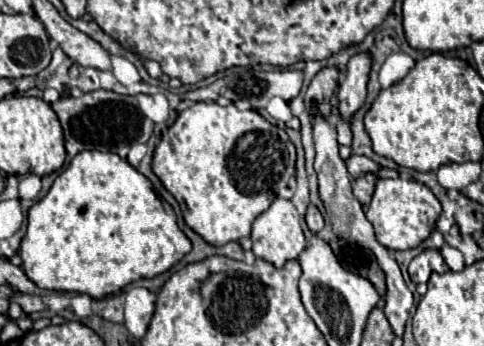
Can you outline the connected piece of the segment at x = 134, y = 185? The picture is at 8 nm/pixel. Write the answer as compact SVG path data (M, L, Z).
M84 150L58 174L48 194L28 210L28 230L20 244L22 270L44 290L80 292L92 298L110 296L140 278L154 278L178 264L192 250L176 224L172 207L154 192L152 182L114 152Z

